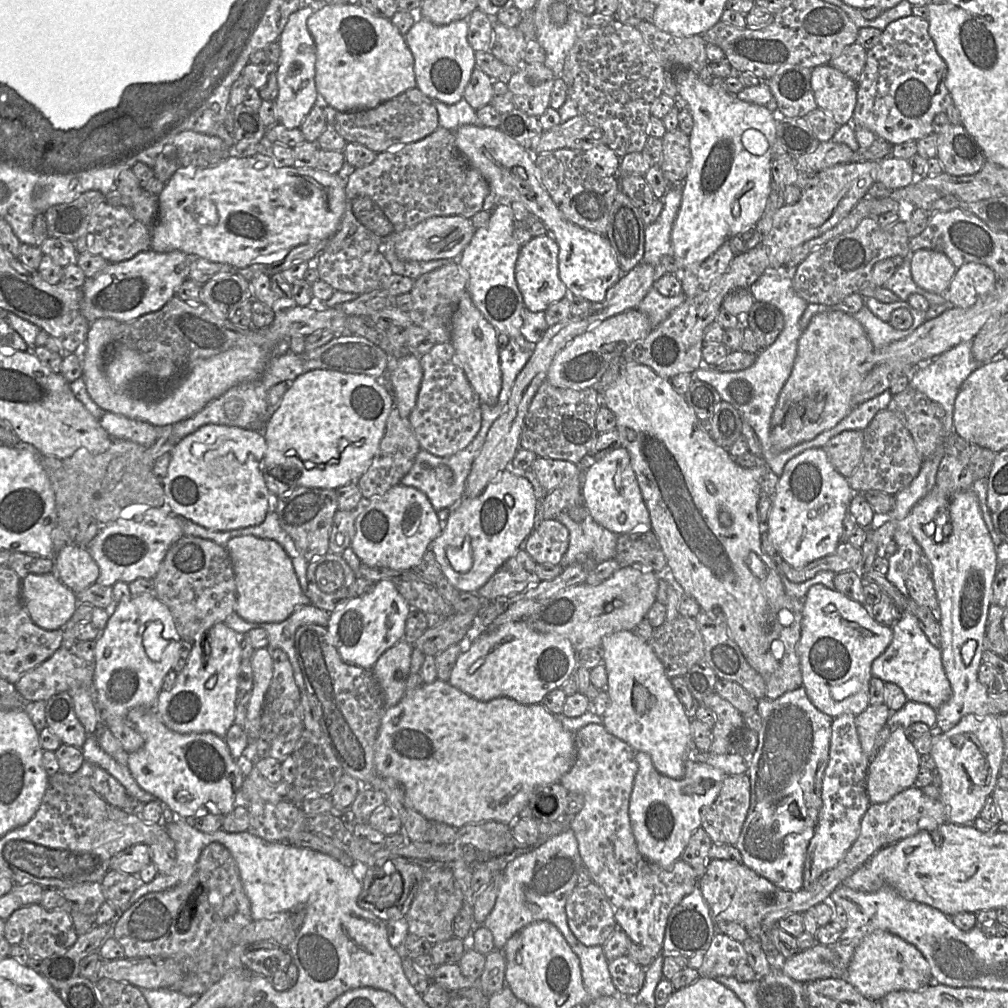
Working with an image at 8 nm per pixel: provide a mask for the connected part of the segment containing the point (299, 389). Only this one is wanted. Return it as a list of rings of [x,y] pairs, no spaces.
[[[314,369],[299,375],[290,384],[277,408],[272,412],[266,426],[263,429],[263,436],[267,443],[267,451],[262,459],[263,469],[270,472],[284,483],[296,486],[317,487],[326,489],[337,489],[357,479],[368,469],[376,455],[380,442],[384,436],[386,421],[391,409],[394,406],[393,392],[389,392],[381,383],[381,378],[375,379],[365,374],[343,373],[333,370]]]

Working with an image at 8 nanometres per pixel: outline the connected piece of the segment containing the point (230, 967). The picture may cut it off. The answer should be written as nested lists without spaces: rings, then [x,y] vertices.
[[[213,842],[204,848],[186,882],[144,895],[117,916],[112,937],[123,947],[125,958],[100,959],[98,978],[128,983],[139,989],[172,990],[185,996],[201,996],[226,974],[245,969],[242,958],[250,945],[274,941],[288,948],[296,934],[289,912],[273,918],[252,919],[250,901],[244,892],[236,861],[225,846]]]

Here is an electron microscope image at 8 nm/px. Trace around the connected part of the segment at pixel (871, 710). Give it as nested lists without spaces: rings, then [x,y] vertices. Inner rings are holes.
[[[885,703],[869,705],[855,719],[862,749],[870,760],[877,754],[876,738],[891,714],[892,711]]]

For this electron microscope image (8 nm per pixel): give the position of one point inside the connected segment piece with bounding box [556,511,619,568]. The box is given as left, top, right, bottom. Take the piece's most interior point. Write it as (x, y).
(587, 539)

